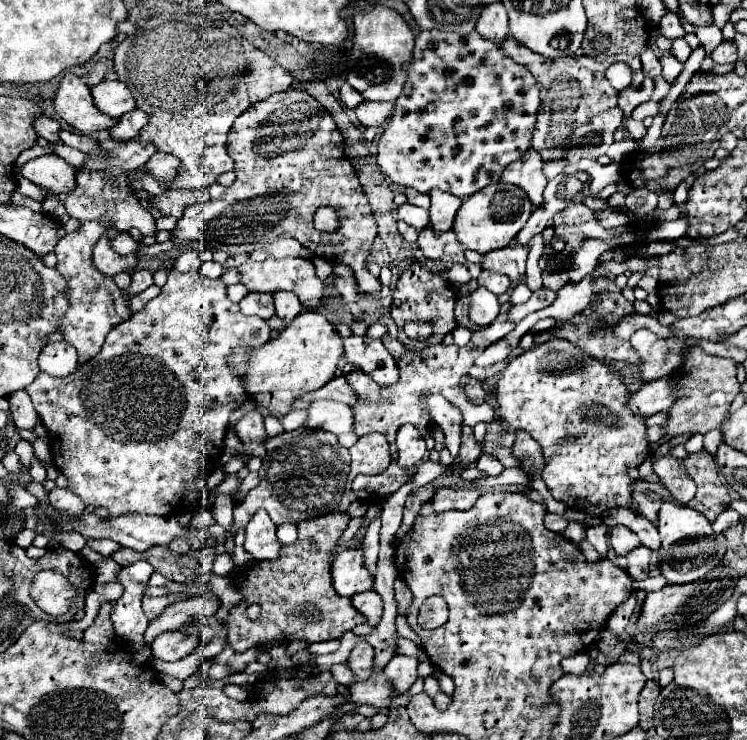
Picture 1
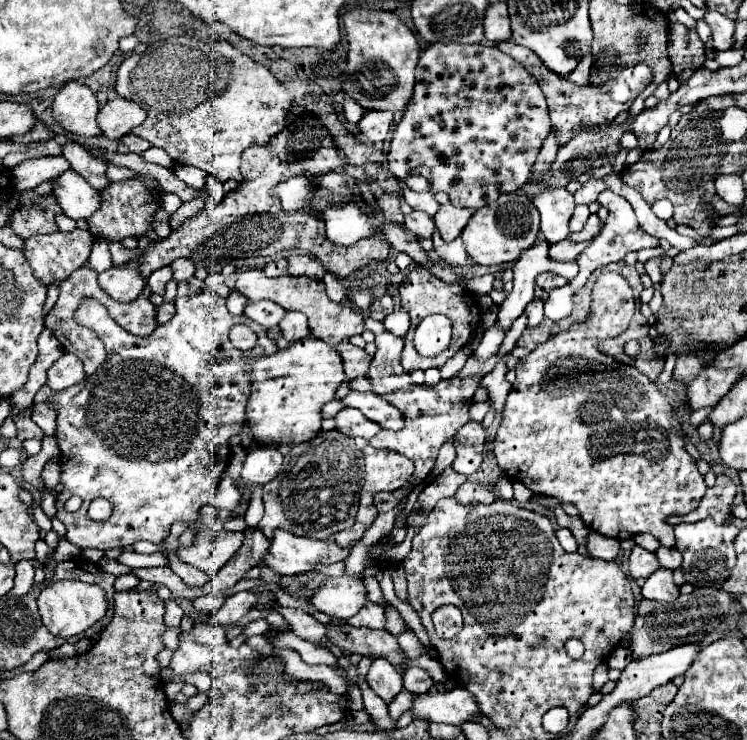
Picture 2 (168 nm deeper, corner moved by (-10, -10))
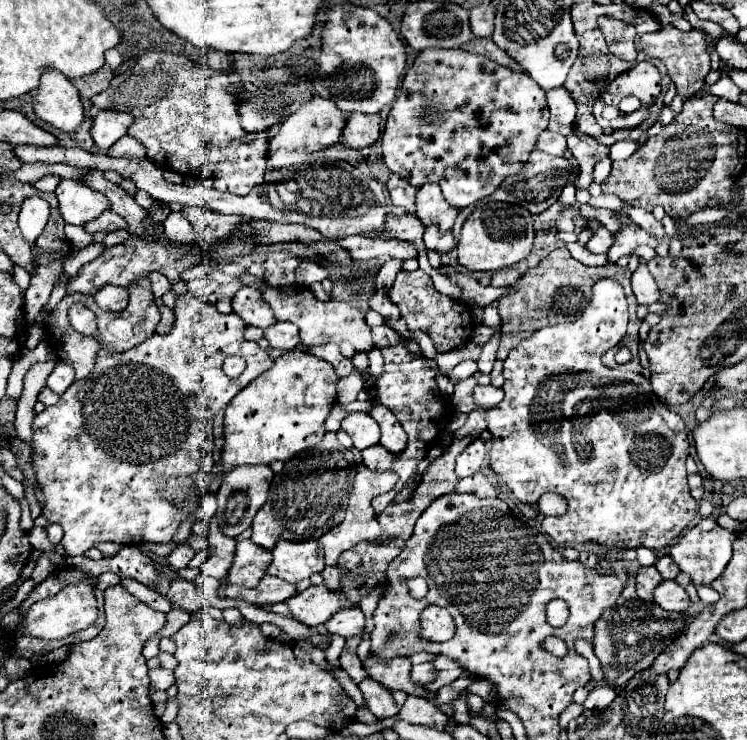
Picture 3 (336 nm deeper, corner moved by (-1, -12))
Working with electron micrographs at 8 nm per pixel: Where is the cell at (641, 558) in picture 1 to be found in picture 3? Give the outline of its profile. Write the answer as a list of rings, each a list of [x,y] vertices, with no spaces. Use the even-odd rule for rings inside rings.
[[[663,580],[661,584],[657,584],[653,588],[653,600],[657,606],[661,606],[663,610],[679,610],[685,612],[691,606],[691,600],[687,598],[685,590],[673,582],[673,580]]]

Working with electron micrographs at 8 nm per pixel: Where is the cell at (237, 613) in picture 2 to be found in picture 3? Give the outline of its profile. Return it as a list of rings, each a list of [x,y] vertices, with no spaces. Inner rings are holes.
[[[263,576],[259,586],[249,588],[249,590],[241,590],[239,596],[235,596],[235,600],[245,600],[251,602],[255,606],[267,606],[267,604],[275,604],[275,602],[283,602],[289,596],[297,594],[297,588],[277,576]]]

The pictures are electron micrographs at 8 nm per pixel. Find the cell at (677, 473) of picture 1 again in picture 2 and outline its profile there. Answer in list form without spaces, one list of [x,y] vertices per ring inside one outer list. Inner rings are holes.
[[[604,272],[598,276],[598,280],[594,282],[594,288],[592,288],[592,304],[590,304],[590,314],[586,318],[586,322],[582,324],[574,324],[554,336],[548,338],[548,342],[540,344],[536,350],[532,350],[528,356],[520,358],[518,364],[516,364],[516,382],[512,386],[512,392],[508,394],[508,400],[506,400],[506,410],[502,412],[502,422],[500,422],[500,428],[498,428],[498,434],[494,438],[494,456],[498,460],[498,466],[512,478],[512,480],[518,480],[522,482],[532,494],[548,494],[548,496],[554,496],[558,500],[566,500],[566,502],[574,502],[576,508],[578,508],[578,514],[580,518],[584,520],[584,524],[588,528],[592,528],[594,532],[598,534],[604,534],[604,536],[610,536],[610,538],[616,538],[616,540],[626,540],[626,538],[632,538],[636,534],[652,534],[660,540],[662,546],[666,548],[672,548],[674,546],[674,528],[666,522],[666,518],[670,516],[684,516],[688,512],[692,512],[702,496],[706,494],[706,484],[704,484],[704,478],[702,474],[698,472],[696,468],[696,462],[692,460],[692,456],[686,452],[684,448],[684,432],[682,432],[682,420],[680,416],[676,416],[676,410],[674,406],[668,402],[668,398],[656,388],[656,384],[642,372],[638,372],[636,368],[632,366],[626,366],[626,364],[620,364],[616,362],[614,358],[602,354],[598,350],[598,342],[604,340],[604,338],[612,338],[612,336],[618,336],[623,333],[629,326],[630,320],[632,320],[635,312],[634,294],[628,280],[618,274],[618,272]]]

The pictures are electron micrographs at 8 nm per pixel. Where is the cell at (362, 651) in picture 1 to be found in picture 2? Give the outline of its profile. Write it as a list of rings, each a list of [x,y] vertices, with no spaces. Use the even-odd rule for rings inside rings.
[[[376,658],[370,666],[370,672],[366,674],[366,682],[376,696],[380,696],[386,704],[390,704],[394,696],[402,690],[402,672],[398,672],[384,658]]]

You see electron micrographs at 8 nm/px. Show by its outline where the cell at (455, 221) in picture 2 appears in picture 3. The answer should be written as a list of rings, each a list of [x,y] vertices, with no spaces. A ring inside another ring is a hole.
[[[427,182],[417,192],[415,214],[425,226],[435,224],[439,228],[439,232],[445,234],[453,228],[455,218],[459,216],[459,210],[445,202],[445,198],[443,198],[441,190],[437,188],[437,184]]]

